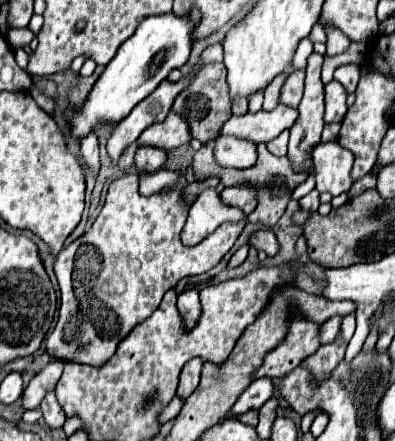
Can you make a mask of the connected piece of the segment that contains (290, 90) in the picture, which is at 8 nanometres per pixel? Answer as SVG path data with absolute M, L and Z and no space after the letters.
M292 69L286 73L286 81L280 89L280 103L288 107L296 107L302 99L304 91L304 71L302 69Z

